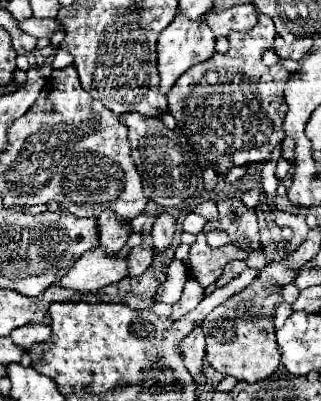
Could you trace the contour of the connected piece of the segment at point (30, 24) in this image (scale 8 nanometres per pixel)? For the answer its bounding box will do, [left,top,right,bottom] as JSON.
[19,18,57,38]

